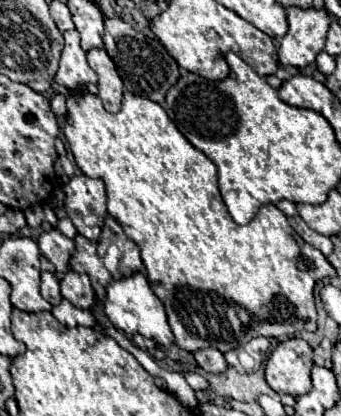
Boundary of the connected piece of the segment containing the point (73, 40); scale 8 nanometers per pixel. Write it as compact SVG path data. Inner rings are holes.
M77 30L65 32L65 46L61 52L61 62L59 62L59 70L55 76L55 82L73 90L81 84L95 84L97 82L97 74L89 68L87 60L85 60L85 52L79 46L79 34Z

